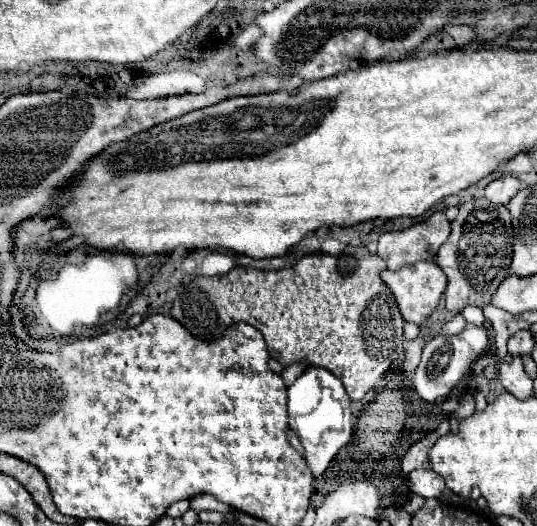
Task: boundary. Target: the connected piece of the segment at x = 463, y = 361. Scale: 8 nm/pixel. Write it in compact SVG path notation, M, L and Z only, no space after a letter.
M468 324L466 330L456 336L434 336L422 350L422 360L414 376L414 390L422 400L428 402L446 398L452 392L452 388L464 376L470 374L472 364L486 352L486 348L488 348L488 330L484 326L478 328L474 324Z

